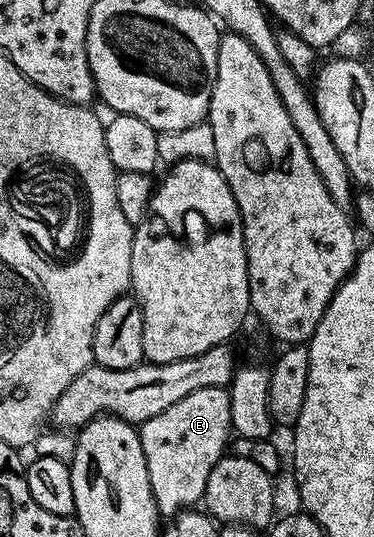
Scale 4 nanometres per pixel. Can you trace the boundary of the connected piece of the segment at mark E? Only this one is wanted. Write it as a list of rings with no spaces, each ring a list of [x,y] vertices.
[[[228,389],[194,390],[194,394],[186,394],[186,398],[174,402],[174,406],[150,418],[150,422],[139,425],[138,431],[161,517],[174,518],[182,511],[195,509],[204,499],[210,470],[214,470],[230,444],[232,423]]]

